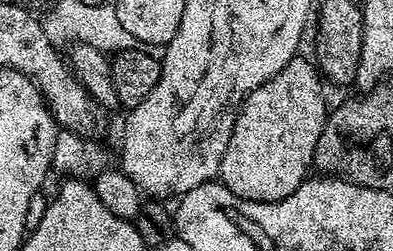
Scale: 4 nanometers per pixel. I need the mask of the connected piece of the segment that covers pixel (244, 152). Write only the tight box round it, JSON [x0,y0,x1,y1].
[216,57,324,203]

